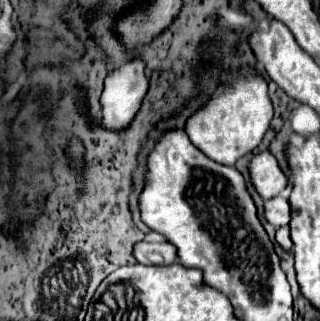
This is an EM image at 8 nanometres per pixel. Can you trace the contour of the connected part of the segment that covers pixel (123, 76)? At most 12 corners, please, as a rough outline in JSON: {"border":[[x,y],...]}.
{"border":[[135,59],[105,79],[101,127],[123,133],[149,89]]}

